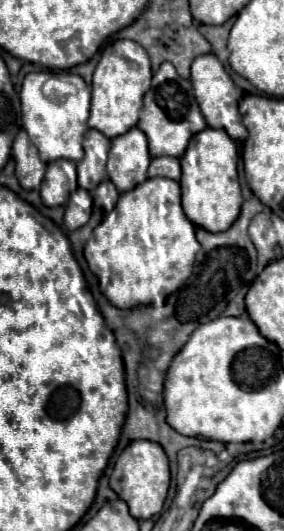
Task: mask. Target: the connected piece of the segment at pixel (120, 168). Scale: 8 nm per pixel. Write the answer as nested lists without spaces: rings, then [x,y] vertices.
[[[132,127],[128,133],[112,139],[112,149],[108,157],[108,177],[120,193],[140,185],[146,179],[148,165],[148,141],[138,127]]]

